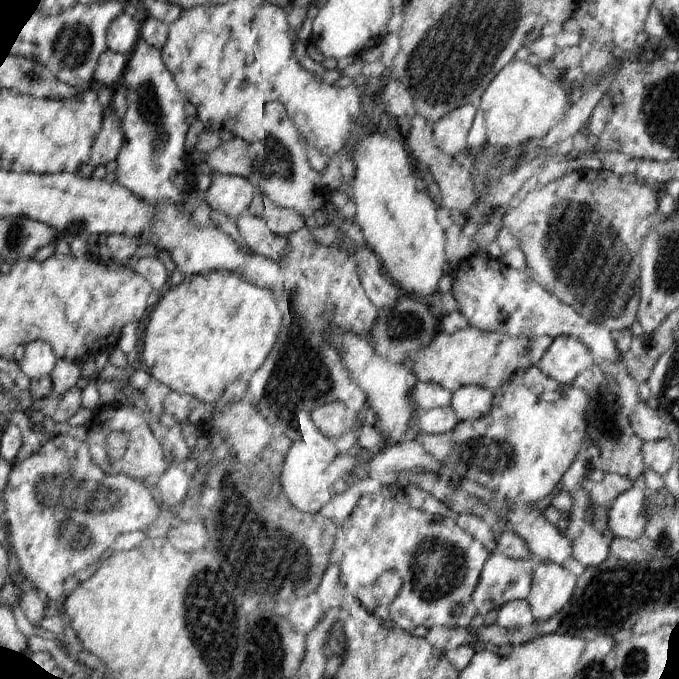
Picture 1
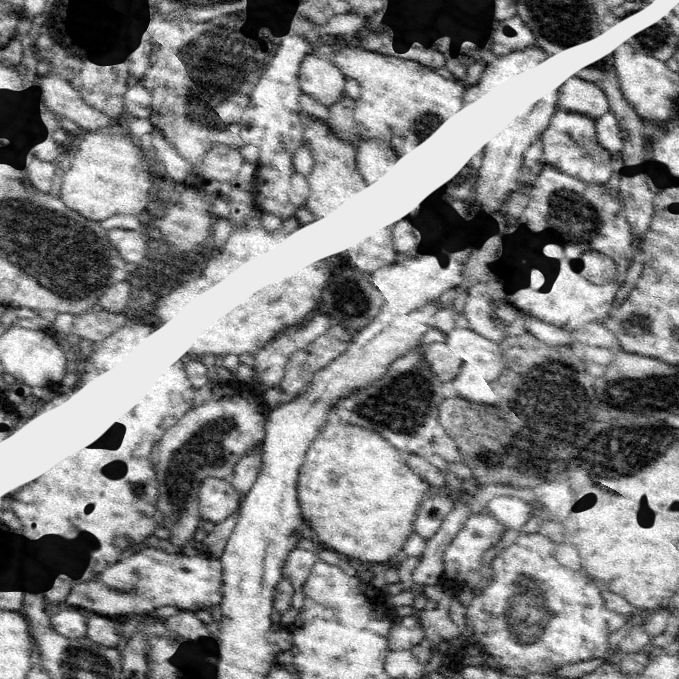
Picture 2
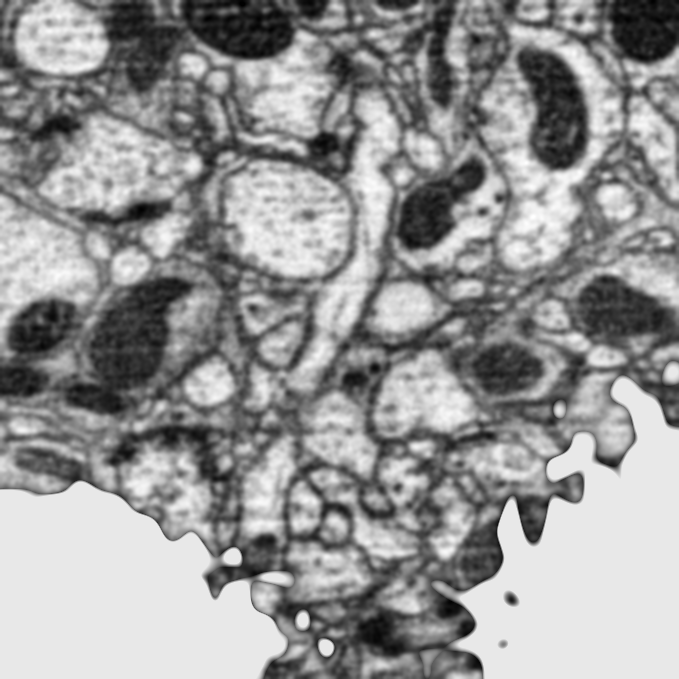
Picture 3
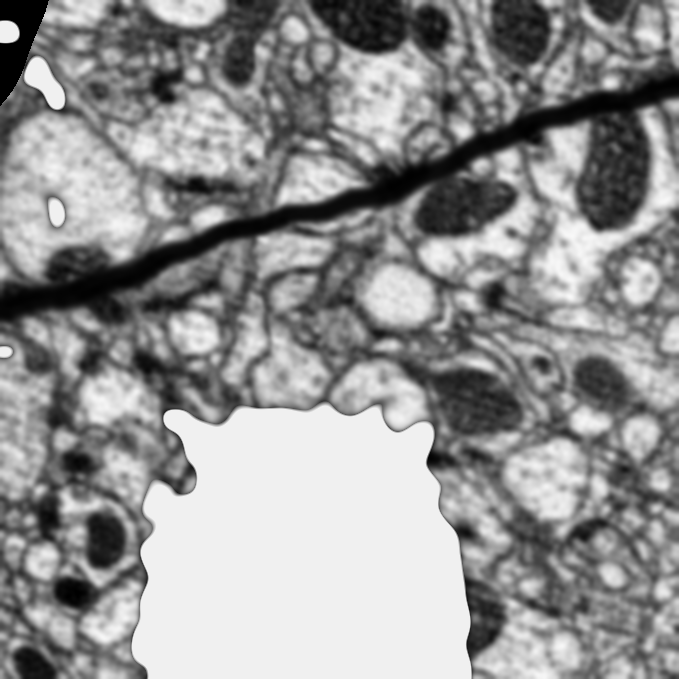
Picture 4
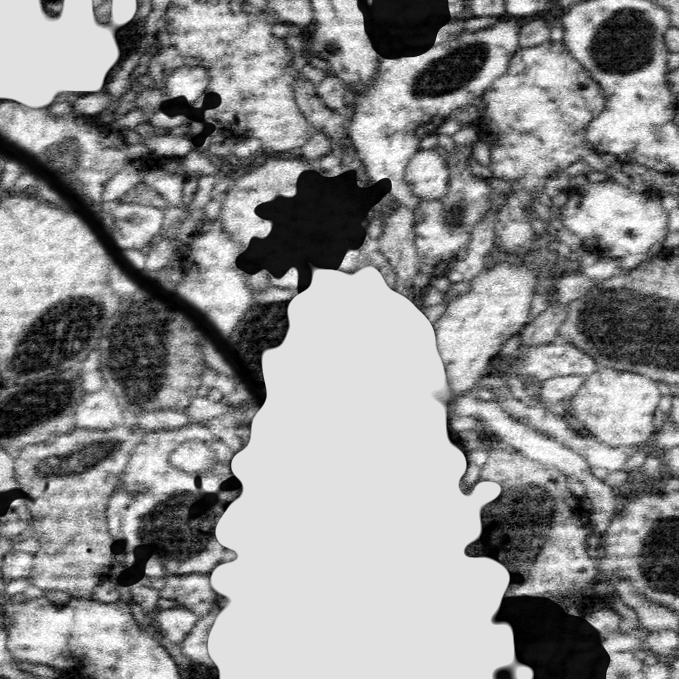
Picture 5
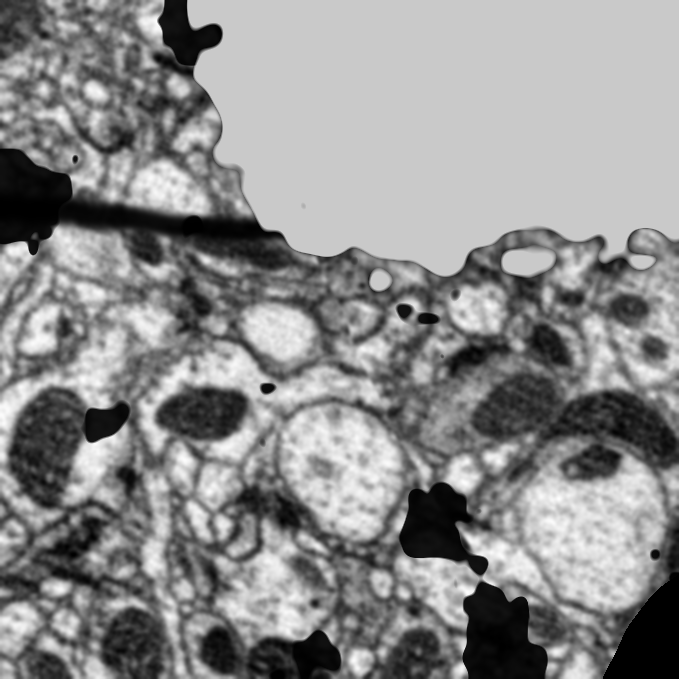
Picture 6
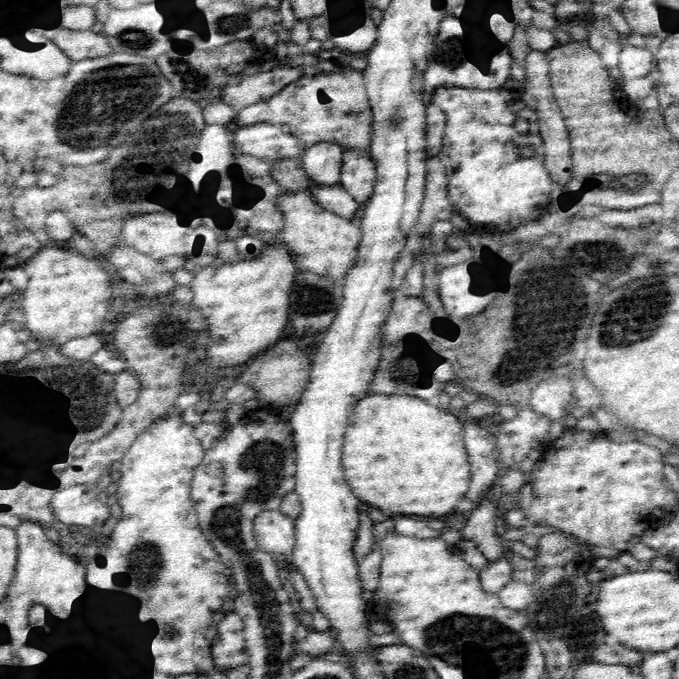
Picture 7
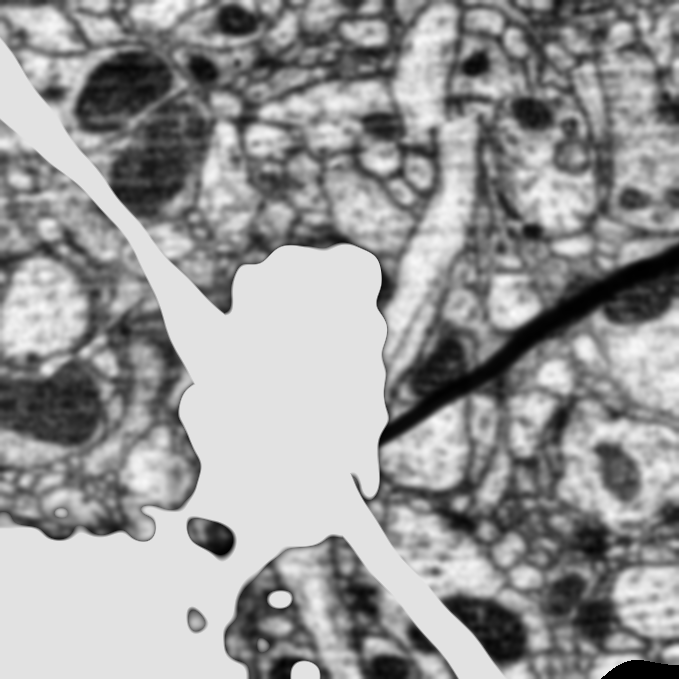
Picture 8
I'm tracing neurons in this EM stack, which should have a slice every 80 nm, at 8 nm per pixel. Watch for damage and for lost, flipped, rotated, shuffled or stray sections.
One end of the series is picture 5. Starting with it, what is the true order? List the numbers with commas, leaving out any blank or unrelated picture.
5, 1, 2, 8, 7, 3, 4, 6

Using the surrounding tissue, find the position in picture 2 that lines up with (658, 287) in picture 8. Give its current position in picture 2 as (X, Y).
(634, 458)

